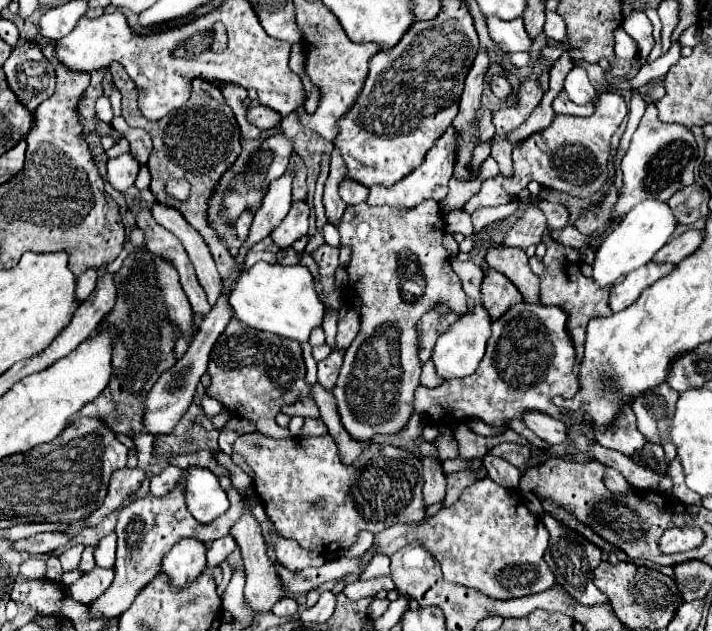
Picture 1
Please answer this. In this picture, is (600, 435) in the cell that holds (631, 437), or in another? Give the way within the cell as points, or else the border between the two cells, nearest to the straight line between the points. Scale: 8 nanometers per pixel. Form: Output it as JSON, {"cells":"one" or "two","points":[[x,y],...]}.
{"cells":"one","points":[[616,443]]}

